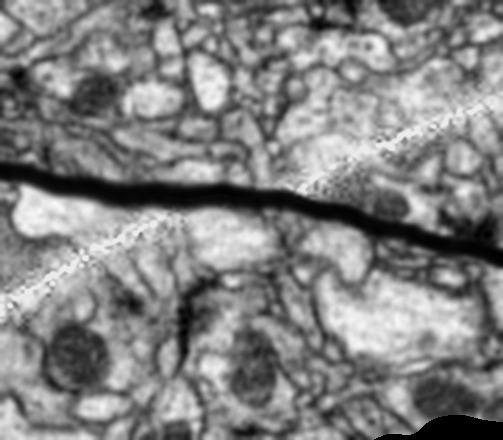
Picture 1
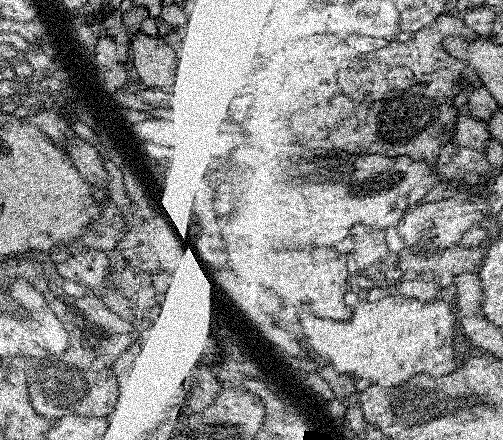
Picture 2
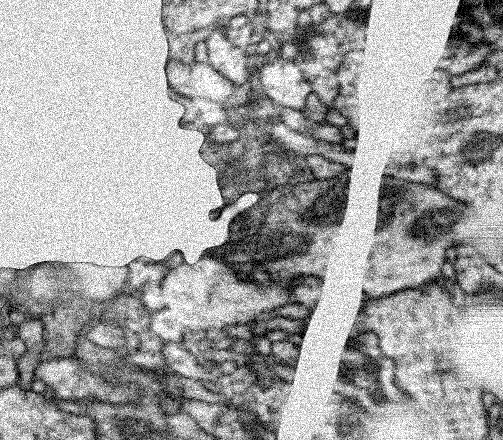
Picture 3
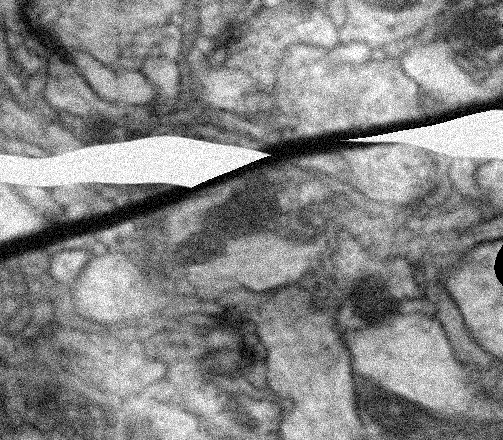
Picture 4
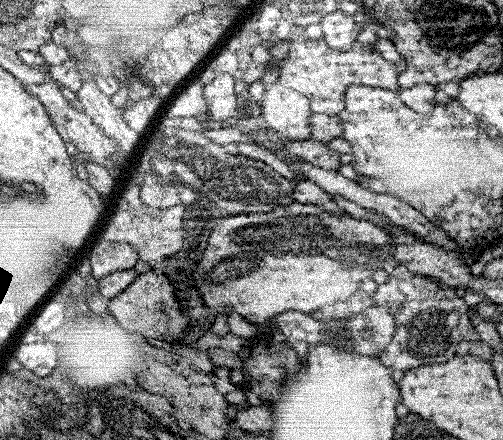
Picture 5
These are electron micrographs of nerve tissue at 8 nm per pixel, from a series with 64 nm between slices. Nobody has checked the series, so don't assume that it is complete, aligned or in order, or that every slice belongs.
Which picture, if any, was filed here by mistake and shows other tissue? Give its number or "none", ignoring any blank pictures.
none

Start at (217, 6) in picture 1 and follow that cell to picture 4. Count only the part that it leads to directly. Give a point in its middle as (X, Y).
(94, 15)

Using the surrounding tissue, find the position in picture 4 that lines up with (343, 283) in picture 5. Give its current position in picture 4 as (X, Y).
(292, 262)

